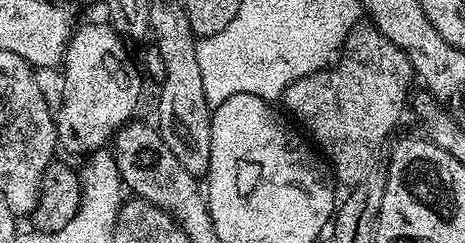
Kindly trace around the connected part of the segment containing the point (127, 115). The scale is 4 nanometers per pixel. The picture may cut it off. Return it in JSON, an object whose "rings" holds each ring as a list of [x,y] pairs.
{"rings":[[[89,24],[72,33],[61,63],[63,96],[55,114],[58,147],[63,152],[84,157],[100,151],[136,115],[141,86],[125,67],[127,52],[122,43],[120,33],[109,24]]]}

